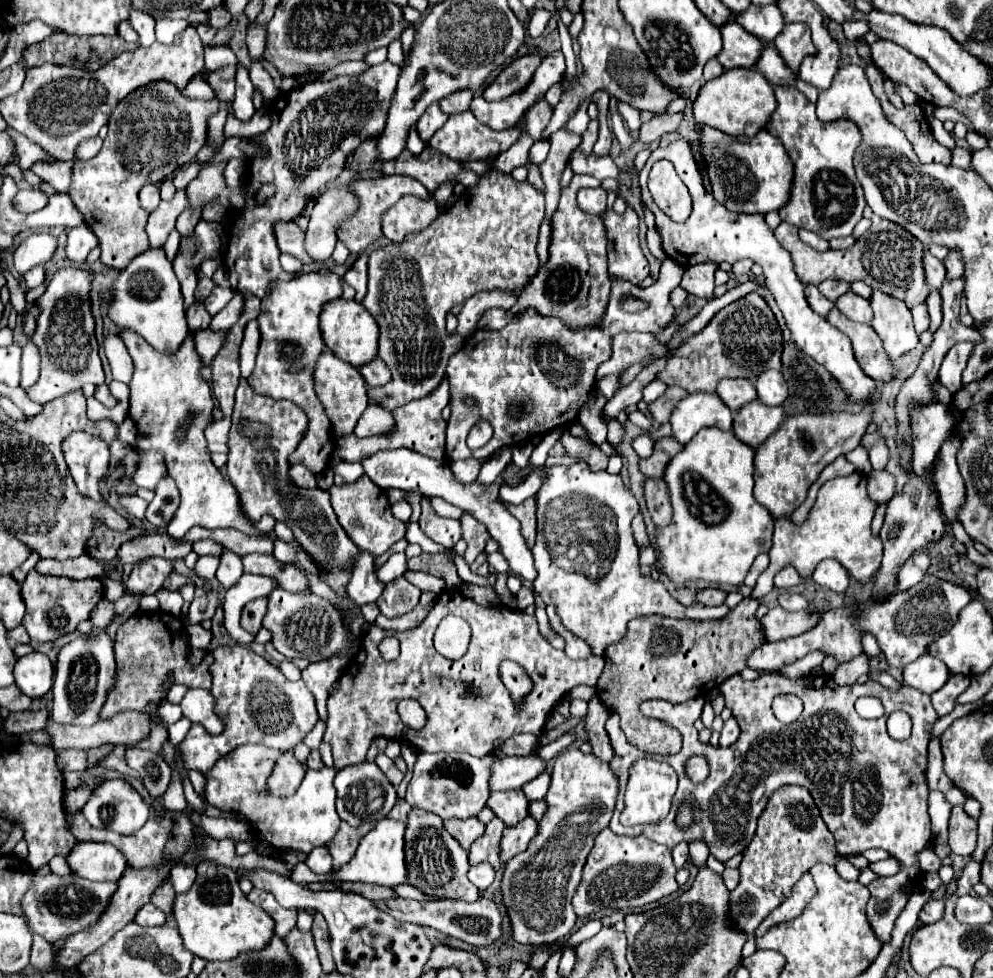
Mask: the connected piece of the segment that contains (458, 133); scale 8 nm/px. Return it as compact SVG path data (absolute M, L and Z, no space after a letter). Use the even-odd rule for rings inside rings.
M469 110L467 112L461 112L461 114L455 114L451 116L429 140L429 146L455 158L455 160L465 160L465 162L471 162L471 160L483 160L483 158L491 158L491 156L497 156L501 154L503 150L507 150L511 144L515 144L519 136L519 128L511 128L511 130L503 130L503 132L495 132L491 130L489 126L481 124Z

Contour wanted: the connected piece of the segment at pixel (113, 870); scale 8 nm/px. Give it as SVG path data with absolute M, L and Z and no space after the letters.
M77 842L75 852L67 858L73 874L93 882L117 882L127 868L123 852L111 844L99 842Z

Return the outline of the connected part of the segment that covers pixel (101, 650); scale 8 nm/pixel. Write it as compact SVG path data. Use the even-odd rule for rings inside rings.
M105 596L91 610L93 634L79 636L65 644L59 650L55 664L55 682L53 682L53 720L59 724L77 724L77 726L93 726L99 718L99 708L107 696L107 688L115 682L115 656L113 656L113 640L107 634L107 626L115 620L115 604Z

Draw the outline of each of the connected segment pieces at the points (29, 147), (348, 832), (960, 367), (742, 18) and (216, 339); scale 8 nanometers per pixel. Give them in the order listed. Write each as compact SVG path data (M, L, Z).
M9 130L9 134L17 142L17 157L21 169L30 169L37 161L47 162L47 164L57 162L57 158L53 158L51 154L47 154L41 146L37 146L35 142L31 142L27 136L23 136L23 134L15 132L15 130Z
M367 822L361 824L359 828L347 828L347 824L341 824L341 828L337 830L337 834L333 836L333 840L329 840L325 846L329 848L329 854L333 858L333 874L335 870L339 870L343 864L347 864L353 856L355 850L359 846L359 840L373 828L375 824Z
M961 342L955 344L947 356L941 362L941 370L939 370L939 380L941 384L945 384L947 388L951 388L951 392L957 392L963 384L961 384L961 372L965 370L967 364L967 356L971 354L973 344L971 342Z
M777 4L751 6L751 8L747 8L747 12L741 12L739 16L735 16L735 20L747 32L751 32L753 36L757 36L763 42L775 40L775 36L781 34L785 28L785 18L783 18L781 10L777 8Z
M199 330L195 332L195 348L205 362L205 366L211 364L213 356L219 352L227 336L227 330Z

